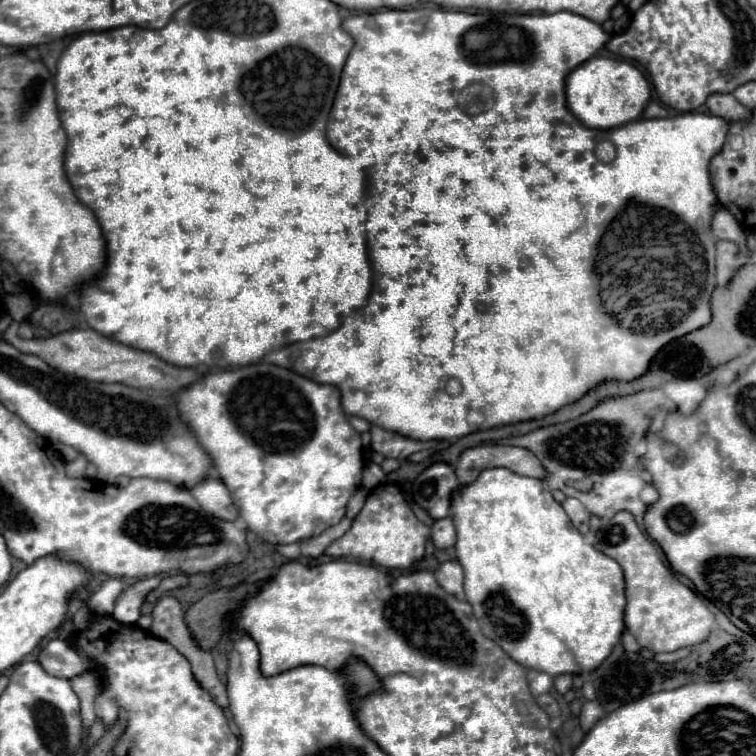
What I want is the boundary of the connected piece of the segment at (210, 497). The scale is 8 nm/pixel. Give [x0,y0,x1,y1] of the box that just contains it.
[191,477,239,521]

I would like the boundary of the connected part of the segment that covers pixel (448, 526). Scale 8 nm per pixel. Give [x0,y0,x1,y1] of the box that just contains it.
[431,517,455,549]

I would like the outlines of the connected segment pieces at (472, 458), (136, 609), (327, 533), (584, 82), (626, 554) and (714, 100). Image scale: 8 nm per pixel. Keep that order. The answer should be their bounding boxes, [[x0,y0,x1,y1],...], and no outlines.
[[455,445,547,485],[113,577,161,625],[299,517,351,557],[565,56,649,129],[593,511,715,653],[705,93,749,121]]

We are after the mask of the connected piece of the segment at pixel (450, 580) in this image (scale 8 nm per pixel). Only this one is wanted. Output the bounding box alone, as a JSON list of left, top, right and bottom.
[435,561,465,599]

